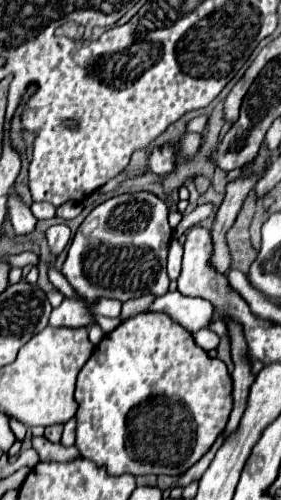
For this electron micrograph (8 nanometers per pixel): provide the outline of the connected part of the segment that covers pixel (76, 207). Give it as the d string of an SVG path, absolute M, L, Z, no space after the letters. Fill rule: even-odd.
M65 203L63 207L57 209L57 217L61 217L61 219L73 219L81 211L83 211L83 205L81 203Z

